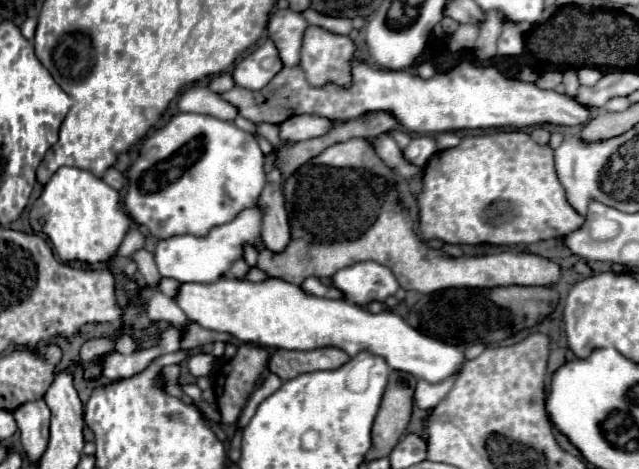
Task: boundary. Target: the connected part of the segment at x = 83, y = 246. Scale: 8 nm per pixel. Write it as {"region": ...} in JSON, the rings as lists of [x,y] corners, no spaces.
{"region":[[[61,167],[43,187],[41,197],[33,203],[29,223],[35,233],[47,235],[61,261],[93,265],[109,261],[117,253],[125,233],[129,231],[131,219],[121,207],[119,193],[103,179],[87,169]]]}

